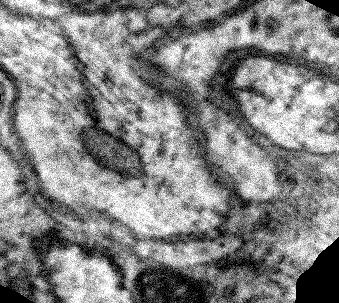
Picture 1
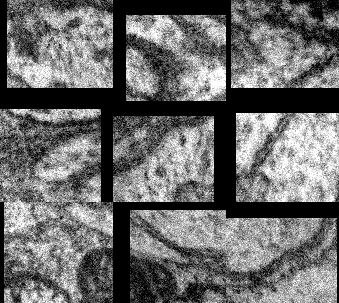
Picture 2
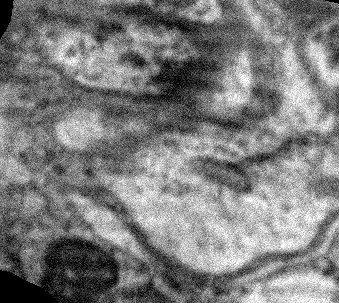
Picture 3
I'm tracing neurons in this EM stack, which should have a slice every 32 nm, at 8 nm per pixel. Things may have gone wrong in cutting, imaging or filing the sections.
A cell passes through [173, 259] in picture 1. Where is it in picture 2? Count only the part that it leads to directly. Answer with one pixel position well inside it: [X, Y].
[135, 236]

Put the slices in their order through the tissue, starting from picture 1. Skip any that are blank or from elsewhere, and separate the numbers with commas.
1, 2, 3

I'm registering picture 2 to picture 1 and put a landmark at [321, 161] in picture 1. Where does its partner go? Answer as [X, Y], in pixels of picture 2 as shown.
[5, 121]

